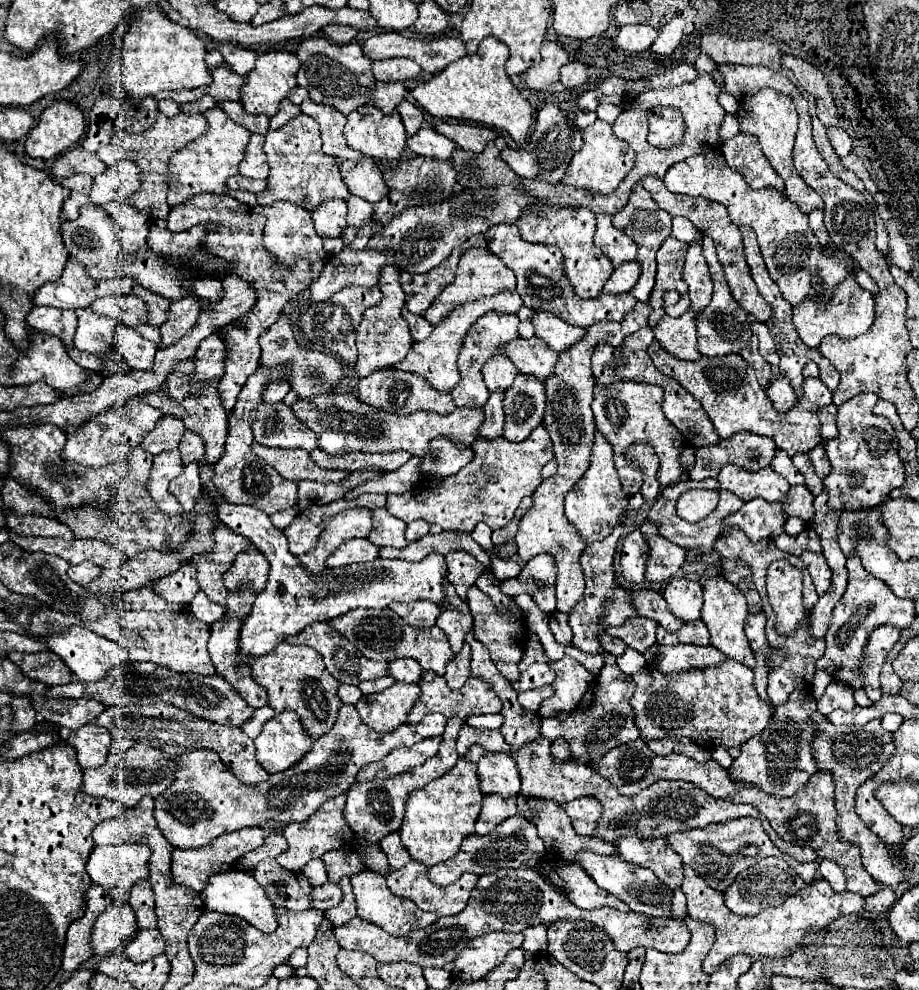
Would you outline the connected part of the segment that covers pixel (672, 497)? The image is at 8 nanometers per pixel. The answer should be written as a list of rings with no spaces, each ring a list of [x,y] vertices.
[[[707,478],[707,480],[701,480],[701,482],[695,482],[695,480],[683,480],[683,482],[677,482],[677,484],[671,484],[671,486],[667,486],[667,488],[657,496],[653,508],[649,510],[649,520],[657,522],[659,534],[665,536],[667,540],[671,540],[673,544],[677,544],[677,546],[681,546],[681,548],[685,548],[685,550],[689,550],[689,552],[707,554],[707,552],[711,550],[715,538],[721,534],[723,520],[725,520],[727,516],[735,514],[735,512],[743,506],[743,502],[737,500],[735,494],[731,494],[731,492],[727,492],[727,490],[719,490],[719,504],[717,504],[717,508],[711,512],[711,516],[707,516],[705,520],[701,520],[701,522],[697,522],[697,524],[689,524],[689,522],[685,522],[683,518],[679,518],[677,512],[675,512],[675,504],[677,504],[679,496],[681,496],[683,492],[687,492],[689,488],[709,488],[709,490],[719,490],[719,486],[717,486],[717,482],[715,482],[713,478]]]

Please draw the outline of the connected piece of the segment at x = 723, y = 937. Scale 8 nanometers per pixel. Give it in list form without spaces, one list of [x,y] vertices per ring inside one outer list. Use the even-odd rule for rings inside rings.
[[[685,868],[685,878],[681,884],[685,896],[687,896],[687,912],[693,920],[711,924],[715,928],[715,944],[703,962],[703,972],[713,974],[721,962],[735,954],[743,954],[749,960],[763,960],[763,958],[785,958],[791,954],[791,950],[803,946],[803,936],[809,932],[817,932],[827,928],[833,920],[841,916],[861,916],[865,912],[865,898],[853,892],[833,892],[831,884],[827,880],[817,880],[813,886],[803,888],[803,892],[797,892],[789,896],[781,906],[767,908],[759,912],[757,916],[735,916],[723,902],[721,892],[715,892],[705,884],[703,878],[699,878],[691,868]]]

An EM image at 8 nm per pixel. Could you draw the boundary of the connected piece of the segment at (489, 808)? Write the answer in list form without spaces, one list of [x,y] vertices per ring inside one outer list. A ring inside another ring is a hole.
[[[487,794],[487,796],[483,796],[483,808],[477,818],[475,832],[483,836],[483,834],[491,832],[497,824],[501,824],[503,820],[507,820],[515,814],[517,814],[517,798],[503,800],[503,796]]]

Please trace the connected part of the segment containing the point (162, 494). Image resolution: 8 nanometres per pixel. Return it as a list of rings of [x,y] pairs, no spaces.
[[[169,450],[169,452],[161,452],[155,456],[153,468],[151,468],[151,480],[149,480],[149,494],[155,500],[155,504],[159,506],[159,510],[167,512],[167,514],[179,514],[183,508],[181,504],[175,500],[173,494],[169,494],[169,482],[173,478],[177,478],[183,472],[183,464],[181,464],[181,454],[177,450]]]

